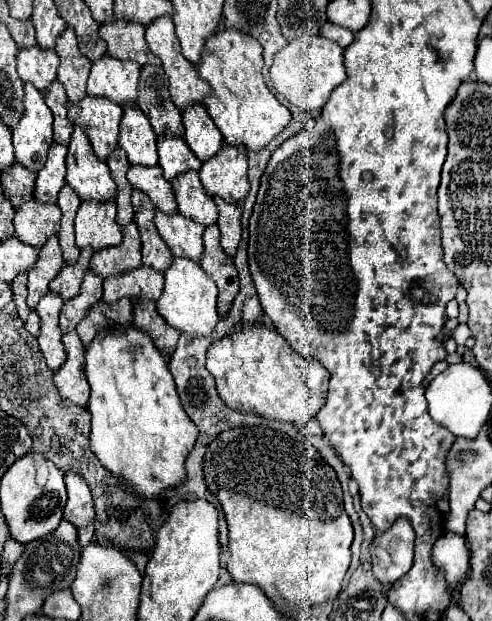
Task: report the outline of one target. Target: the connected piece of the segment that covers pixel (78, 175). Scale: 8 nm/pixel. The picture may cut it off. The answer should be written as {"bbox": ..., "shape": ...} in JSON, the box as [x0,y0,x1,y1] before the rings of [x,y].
{"bbox":[67,128,117,202],"shape":[[[75,128],[69,142],[67,184],[81,200],[107,202],[115,200],[117,194],[109,166],[93,156],[93,148],[81,128]]]}

